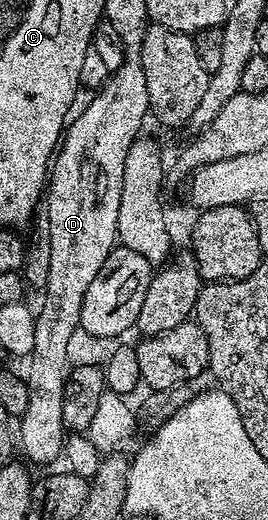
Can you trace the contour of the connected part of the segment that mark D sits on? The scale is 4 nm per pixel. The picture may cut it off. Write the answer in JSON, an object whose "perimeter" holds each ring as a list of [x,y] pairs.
{"perimeter":[[[128,47],[124,50],[122,67],[111,70],[108,80],[95,90],[92,102],[86,113],[75,119],[65,128],[58,152],[50,165],[50,180],[46,185],[46,216],[50,227],[49,273],[42,284],[44,290],[44,310],[36,313],[34,327],[34,351],[27,358],[28,394],[30,404],[18,418],[18,445],[36,465],[51,466],[52,460],[64,452],[66,430],[62,419],[64,387],[69,384],[69,370],[64,369],[64,349],[72,328],[80,328],[82,299],[90,291],[90,283],[98,279],[102,263],[112,253],[117,244],[119,199],[122,195],[123,167],[127,152],[136,138],[141,136],[140,128],[144,125],[144,116],[149,116],[146,75],[142,72],[142,59],[139,48]]]}

